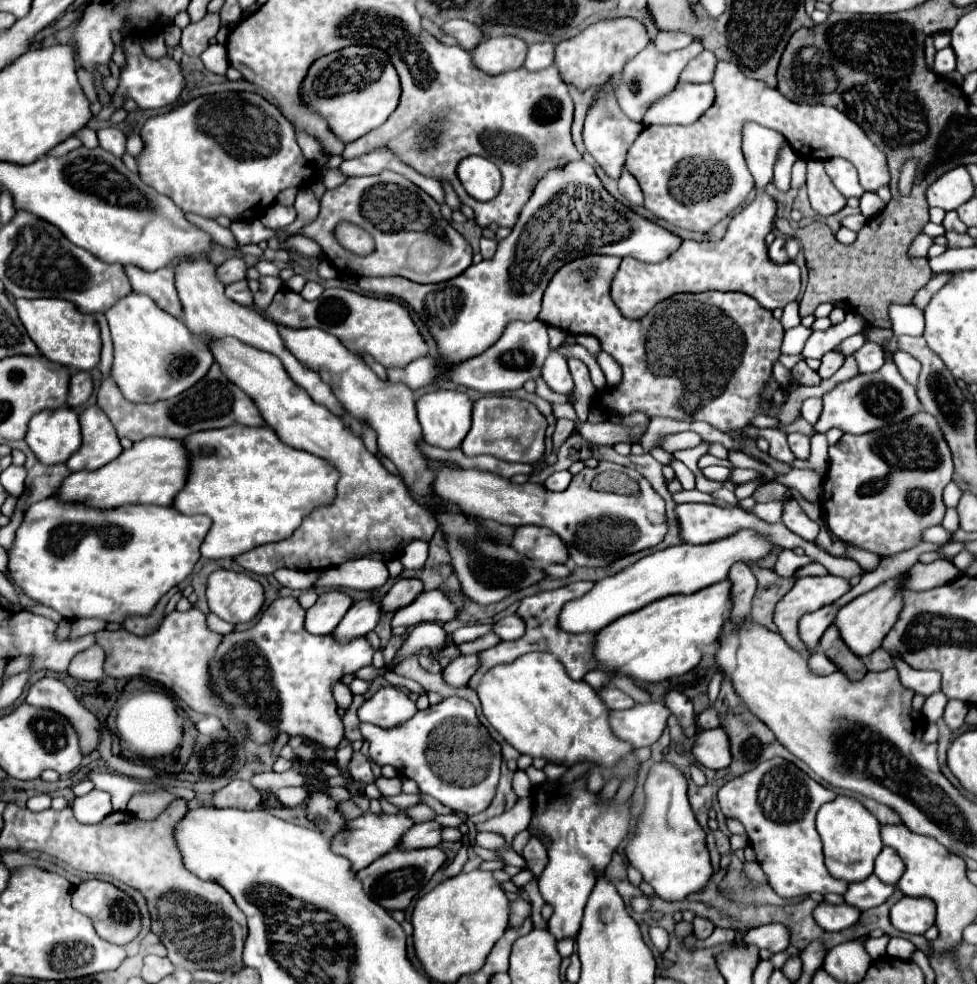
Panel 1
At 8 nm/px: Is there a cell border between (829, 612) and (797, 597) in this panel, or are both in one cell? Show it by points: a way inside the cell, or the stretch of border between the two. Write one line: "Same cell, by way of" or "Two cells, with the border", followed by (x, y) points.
Two cells, with the border (812, 651), (807, 648), (807, 645), (800, 637), (798, 623), (806, 613), (812, 613), (812, 611), (817, 611), (826, 605), (835, 604)

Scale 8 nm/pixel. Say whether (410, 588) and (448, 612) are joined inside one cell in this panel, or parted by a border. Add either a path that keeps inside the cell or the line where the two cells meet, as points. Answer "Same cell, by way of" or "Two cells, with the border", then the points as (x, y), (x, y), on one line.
Two cells, with the border (395, 612), (400, 607), (405, 607), (406, 605), (409, 605), (414, 599), (416, 599), (416, 597), (419, 597), (425, 590)

